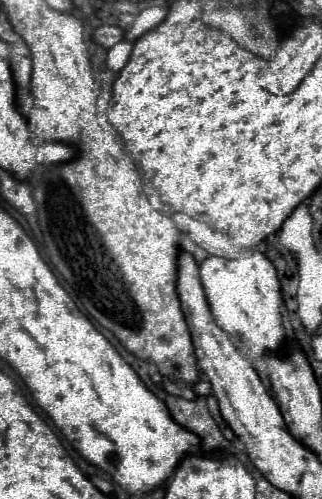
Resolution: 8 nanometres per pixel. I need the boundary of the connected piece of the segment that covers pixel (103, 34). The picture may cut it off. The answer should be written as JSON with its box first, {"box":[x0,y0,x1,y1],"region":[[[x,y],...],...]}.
{"box":[92,26,124,48],"region":[[[100,26],[92,34],[92,40],[104,48],[112,48],[122,38],[124,38],[124,32],[118,26]]]}

